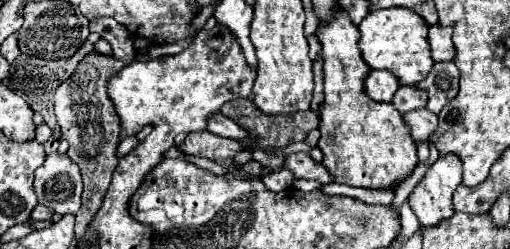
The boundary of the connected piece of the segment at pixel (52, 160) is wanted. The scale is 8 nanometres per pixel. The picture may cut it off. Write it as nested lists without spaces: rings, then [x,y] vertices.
[[[47,155],[45,163],[35,171],[33,187],[39,203],[55,213],[77,213],[81,207],[81,173],[67,155]]]

